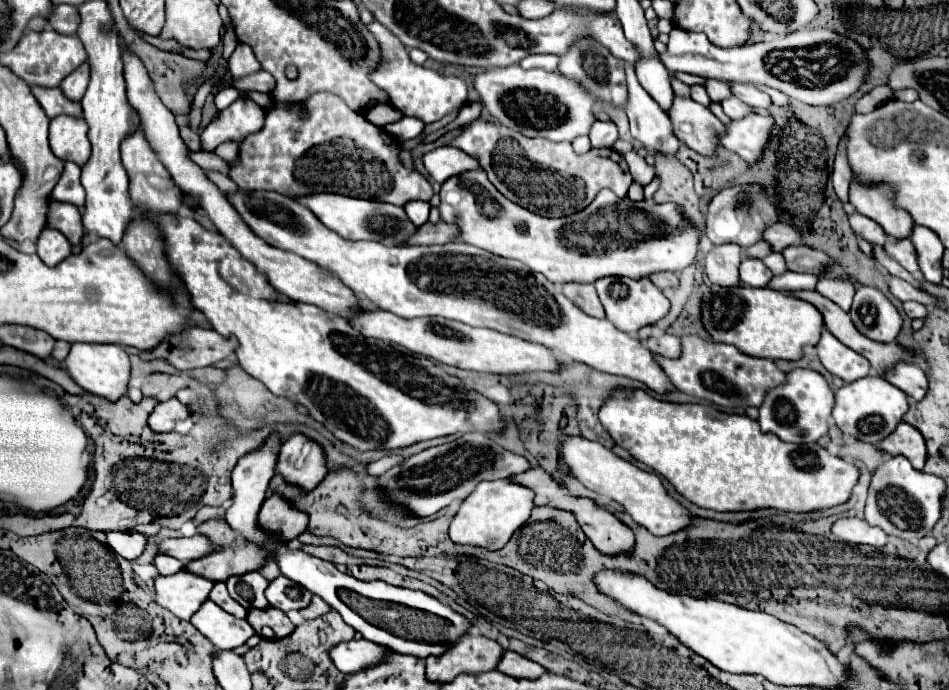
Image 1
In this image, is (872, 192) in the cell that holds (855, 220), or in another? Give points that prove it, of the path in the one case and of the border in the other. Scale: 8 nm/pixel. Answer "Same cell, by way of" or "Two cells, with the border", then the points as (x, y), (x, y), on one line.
Two cells, with the border (857, 212), (877, 221), (889, 235), (889, 238)

